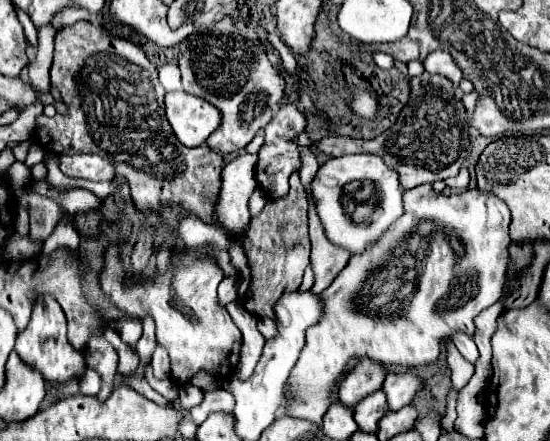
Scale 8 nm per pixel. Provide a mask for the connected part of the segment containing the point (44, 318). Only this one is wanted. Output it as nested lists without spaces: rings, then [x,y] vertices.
[[[40,295],[32,307],[32,319],[24,331],[18,333],[16,353],[24,363],[38,369],[46,381],[68,381],[72,375],[82,375],[86,369],[84,355],[76,351],[66,339],[66,317],[60,305],[50,295]]]

